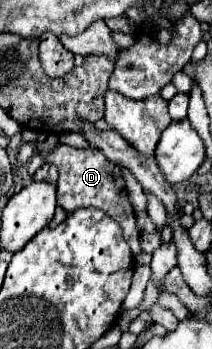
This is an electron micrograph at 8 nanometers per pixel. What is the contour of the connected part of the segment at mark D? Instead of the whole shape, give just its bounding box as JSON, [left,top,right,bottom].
[45,144,139,254]

